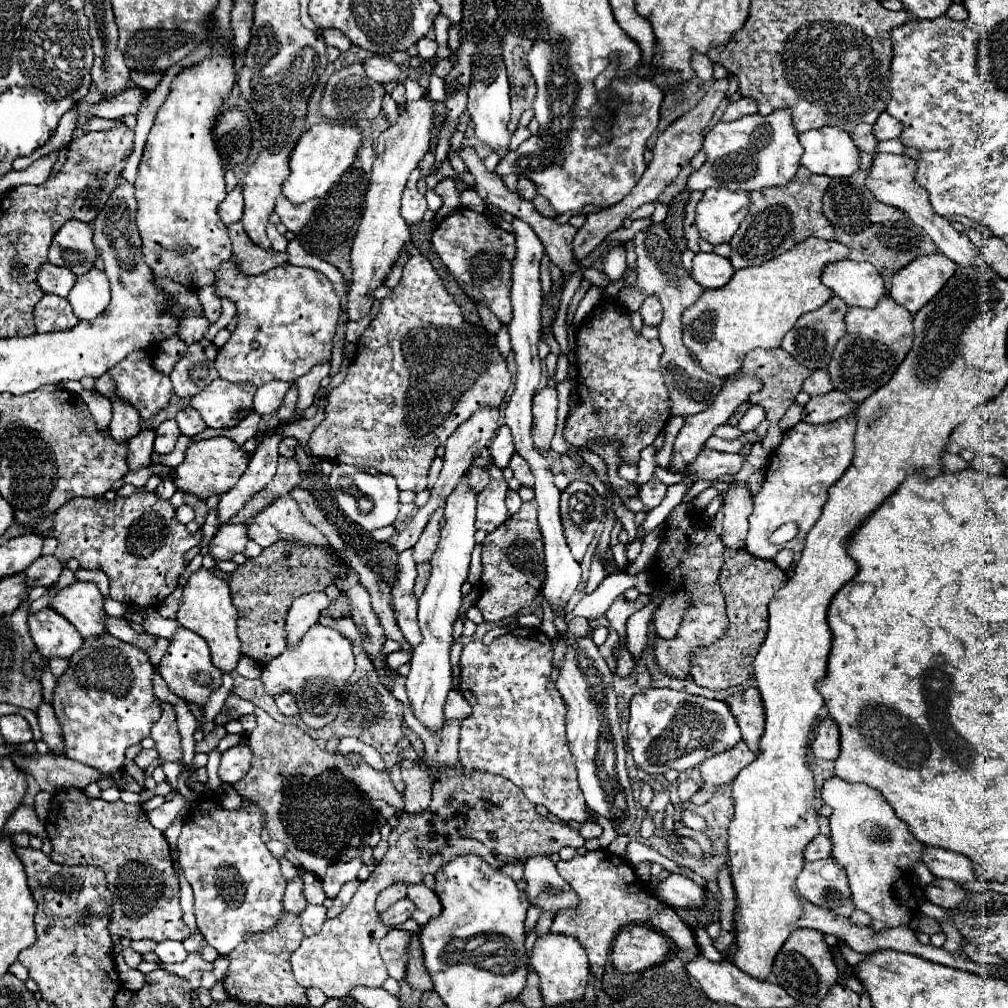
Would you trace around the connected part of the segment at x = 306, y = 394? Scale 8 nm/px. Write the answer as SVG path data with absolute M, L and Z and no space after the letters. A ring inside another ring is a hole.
M323 363L323 365L315 365L311 369L311 373L299 377L299 381L297 381L299 401L297 401L297 409L295 409L295 417L293 419L299 419L303 415L303 411L313 405L315 393L321 387L321 379L327 377L327 375L329 375L329 363Z

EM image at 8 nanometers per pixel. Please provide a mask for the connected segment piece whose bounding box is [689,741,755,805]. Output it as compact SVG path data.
M739 741L739 743L737 743L733 749L729 749L729 751L723 751L723 753L717 753L715 757L705 759L705 761L699 765L699 769L701 769L703 775L711 775L711 777L705 777L705 785L703 785L703 787L699 789L699 793L695 793L689 801L691 801L693 805L703 805L703 803L707 803L707 801L713 797L713 793L715 793L715 789L717 789L719 785L729 783L731 779L735 779L737 773L739 773L747 763L751 763L753 759L755 759L755 753L751 753L749 747L747 747L743 741Z

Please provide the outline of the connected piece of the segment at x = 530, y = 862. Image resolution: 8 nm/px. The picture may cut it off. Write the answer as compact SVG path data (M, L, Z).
M529 857L525 861L525 879L529 903L541 905L541 909L549 909L553 913L577 905L573 889L557 873L555 863L549 857Z

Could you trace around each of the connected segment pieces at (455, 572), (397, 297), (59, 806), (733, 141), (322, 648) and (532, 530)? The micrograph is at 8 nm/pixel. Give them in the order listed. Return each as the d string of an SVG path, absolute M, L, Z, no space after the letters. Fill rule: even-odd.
M467 473L461 477L459 485L455 485L451 497L445 505L445 527L441 529L437 551L431 557L431 577L429 583L419 599L419 629L421 629L421 643L413 647L411 657L411 671L407 675L407 695L411 707L419 721L423 721L429 729L441 729L445 715L443 705L447 693L451 691L451 665L449 665L449 651L453 645L453 623L459 619L461 607L461 587L469 575L469 561L471 551L475 547L475 497L477 493L467 485Z
M415 255L411 257L405 267L403 267L403 275L399 279L399 283L395 285L393 293L389 297L385 297L381 301L381 309L377 313L377 317L369 323L369 327L363 331L361 339L357 341L357 353L347 369L347 375L345 375L345 381L335 387L329 397L327 397L327 407L325 407L325 419L321 421L321 425L313 431L311 439L309 439L309 449L313 451L313 455L317 457L325 457L325 459L331 459L331 461L337 461L337 463L347 463L347 465L355 465L355 467L373 467L377 469L379 473L387 473L387 475L393 475L395 481L397 481L397 487L403 491L403 489L409 489L409 491L423 491L427 487L427 475L429 475L429 467L435 459L435 451L437 447L447 441L451 437L451 433L455 433L455 429L467 421L477 409L489 405L489 407L499 407L507 389L511 385L511 373L507 369L507 359L501 355L501 351L497 349L497 343L495 343L495 335L489 333L487 329L479 327L479 325L473 325L473 323L467 323L463 319L463 313L459 309L459 305L453 301L453 297L447 293L447 289L443 287L437 271L431 267L431 263L423 257L423 255Z
M71 787L71 789L57 789L57 791L53 793L53 799L51 799L51 811L49 811L49 817L47 817L47 821L45 821L45 831L47 831L47 837L49 837L51 845L53 845L53 851L51 851L51 861L53 861L53 863L61 863L61 865L83 865L83 863L87 863L87 865L95 865L95 867L99 867L99 869L105 871L105 875L107 875L107 887L109 887L109 891L113 893L113 909L111 909L111 913L109 913L109 927L107 927L107 929L113 933L113 937L153 939L153 941L165 941L165 939L183 941L183 939L189 937L191 931L189 931L189 927L183 923L183 917L181 917L181 907L179 907L179 881L177 881L177 873L175 873L173 863L171 863L169 843L167 843L165 835L149 823L145 811L143 811L139 805L127 805L127 803L123 803L123 801L107 803L107 801L103 801L103 799L89 799L81 789L75 789L75 787ZM55 819L61 819L61 825L59 825L59 827L55 825Z
M779 109L769 115L755 113L731 123L717 123L707 131L703 149L707 153L707 161L689 177L685 185L689 191L723 187L729 191L745 189L751 193L763 187L779 187L795 177L803 155L789 109Z
M313 625L305 633L305 637L301 637L299 645L285 647L285 651L279 657L271 659L263 667L261 681L263 681L263 689L271 697L289 691L295 697L303 723L311 729L321 729L335 719L341 701L339 693L343 685L349 681L349 677L353 675L353 665L355 663L353 663L351 641L331 627Z
M535 499L533 501L525 501L515 515L511 515L503 525L499 525L499 529L487 533L487 537L483 541L481 559L483 559L483 575L481 575L481 595L479 595L477 607L483 613L485 621L497 623L499 619L517 615L523 609L531 607L531 603L535 601L535 597L537 597L537 593L539 593L539 589L541 589L541 585L545 581L543 537L541 537L539 525L537 525L537 505L535 505Z

